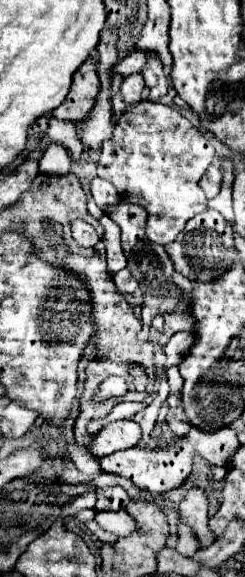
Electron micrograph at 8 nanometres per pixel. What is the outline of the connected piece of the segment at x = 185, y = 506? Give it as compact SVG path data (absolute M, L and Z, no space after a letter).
M192 487L186 491L184 499L180 501L180 515L192 525L192 529L198 535L198 541L202 547L210 547L216 539L208 525L208 497L206 489L202 487Z

